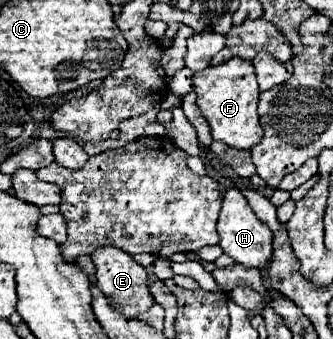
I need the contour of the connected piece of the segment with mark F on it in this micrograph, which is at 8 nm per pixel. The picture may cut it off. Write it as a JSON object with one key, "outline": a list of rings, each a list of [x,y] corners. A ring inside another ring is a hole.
{"outline":[[[231,58],[225,64],[209,66],[193,76],[197,106],[201,108],[203,116],[211,126],[213,140],[225,142],[239,150],[249,150],[263,138],[263,128],[257,116],[257,100],[259,100],[259,86],[255,80],[253,64],[241,58]]]}

